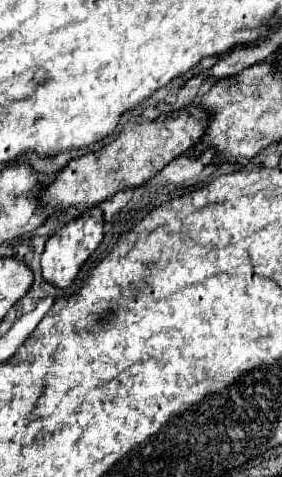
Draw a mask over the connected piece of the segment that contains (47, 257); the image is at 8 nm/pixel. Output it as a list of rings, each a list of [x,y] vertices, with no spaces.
[[[99,206],[87,208],[81,216],[77,216],[75,220],[67,222],[65,226],[61,226],[45,244],[45,252],[41,256],[41,266],[43,266],[43,278],[59,288],[67,288],[71,286],[71,282],[75,280],[79,268],[83,266],[83,262],[95,252],[95,248],[101,244],[103,240],[103,212]]]

